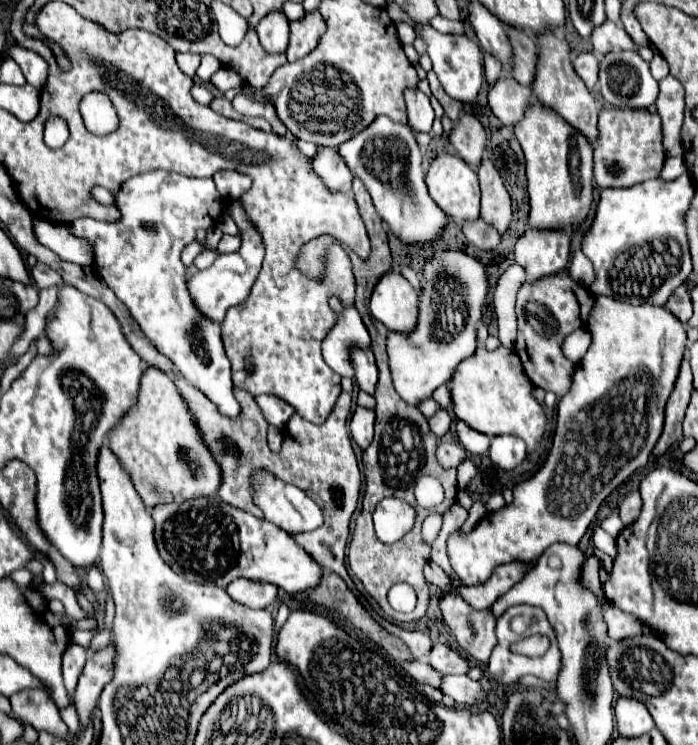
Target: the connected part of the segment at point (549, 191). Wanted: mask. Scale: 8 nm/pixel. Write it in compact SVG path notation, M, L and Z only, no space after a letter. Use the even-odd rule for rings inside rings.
M533 101L521 121L513 125L513 133L521 143L527 165L527 187L531 197L529 225L539 229L567 229L581 225L593 201L593 145L553 109Z

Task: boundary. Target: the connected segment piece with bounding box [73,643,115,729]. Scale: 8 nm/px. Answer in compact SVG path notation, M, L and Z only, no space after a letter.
M109 643L105 649L89 655L87 665L79 677L79 683L73 695L81 729L85 727L87 715L97 705L101 689L113 679L113 675L115 675L115 645Z

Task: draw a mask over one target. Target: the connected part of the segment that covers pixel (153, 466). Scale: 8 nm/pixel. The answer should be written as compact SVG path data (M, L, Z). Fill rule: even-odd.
M143 363L137 403L123 415L113 431L109 431L109 447L129 471L147 509L181 497L211 497L217 491L221 479L217 463L201 443L195 421L171 377L153 365Z

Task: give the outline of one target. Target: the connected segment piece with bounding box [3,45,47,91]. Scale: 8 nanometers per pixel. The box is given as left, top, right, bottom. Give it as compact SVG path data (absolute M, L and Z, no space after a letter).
M13 45L3 51L3 57L13 59L20 66L29 85L33 85L39 91L43 89L43 85L47 81L47 63L39 53L19 47L19 45Z

